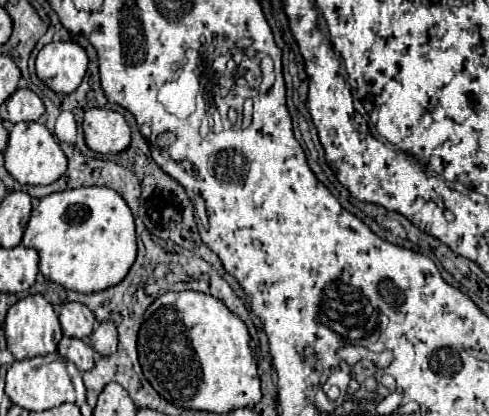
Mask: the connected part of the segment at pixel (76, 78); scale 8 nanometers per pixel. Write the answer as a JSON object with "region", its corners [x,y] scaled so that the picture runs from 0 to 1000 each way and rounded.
{"region":[[[141,99],[96,103],[72,147],[76,185],[112,224],[149,224],[174,185],[182,142],[166,108]]]}

